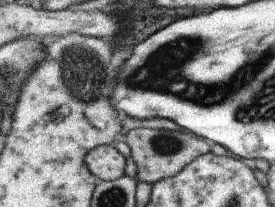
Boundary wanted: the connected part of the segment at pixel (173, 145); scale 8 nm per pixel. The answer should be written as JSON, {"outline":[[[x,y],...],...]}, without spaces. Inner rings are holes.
{"outline":[[[134,128],[124,133],[121,139],[130,147],[130,156],[136,162],[134,179],[151,183],[176,175],[187,163],[210,151],[211,144],[192,132],[163,129]]]}

